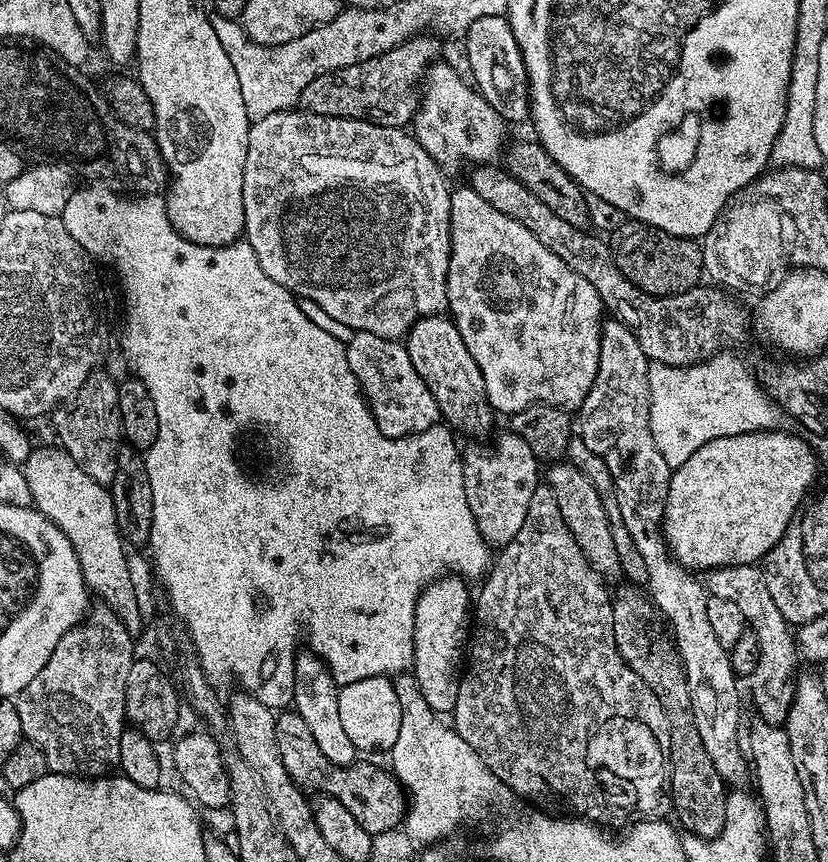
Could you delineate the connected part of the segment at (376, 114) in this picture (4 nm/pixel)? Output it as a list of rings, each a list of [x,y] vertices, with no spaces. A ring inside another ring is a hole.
[[[421,34],[404,40],[384,55],[319,75],[300,95],[299,107],[324,117],[374,119],[392,128],[407,127],[419,108],[419,84],[429,67],[439,59],[439,42],[435,35]]]

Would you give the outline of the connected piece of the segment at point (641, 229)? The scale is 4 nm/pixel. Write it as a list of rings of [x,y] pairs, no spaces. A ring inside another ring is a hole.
[[[625,222],[614,232],[614,237],[616,237],[616,244],[614,240],[611,245],[612,258],[618,266],[618,270],[622,270],[622,274],[626,274],[626,278],[630,282],[634,282],[634,286],[641,288],[646,294],[651,296],[682,294],[686,290],[697,287],[701,283],[700,276],[705,275],[704,250],[695,239],[675,236],[666,230],[649,228],[648,225],[639,222]]]

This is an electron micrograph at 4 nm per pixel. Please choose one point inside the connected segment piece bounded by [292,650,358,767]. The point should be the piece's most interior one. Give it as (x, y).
(315, 692)

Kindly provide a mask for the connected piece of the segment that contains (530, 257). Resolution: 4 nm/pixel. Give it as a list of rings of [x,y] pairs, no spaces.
[[[472,187],[455,189],[450,202],[450,270],[446,278],[448,291],[448,312],[450,319],[458,326],[458,334],[462,334],[462,342],[466,342],[466,350],[470,350],[470,358],[478,362],[478,370],[482,370],[482,382],[486,382],[486,394],[490,398],[493,409],[497,413],[511,414],[531,404],[553,404],[569,410],[579,409],[581,402],[590,394],[594,386],[594,378],[598,374],[598,354],[600,353],[600,325],[606,319],[606,306],[600,301],[598,290],[582,278],[582,274],[574,274],[558,254],[546,250],[522,222],[514,222],[502,210],[494,210],[486,198],[482,198]]]

